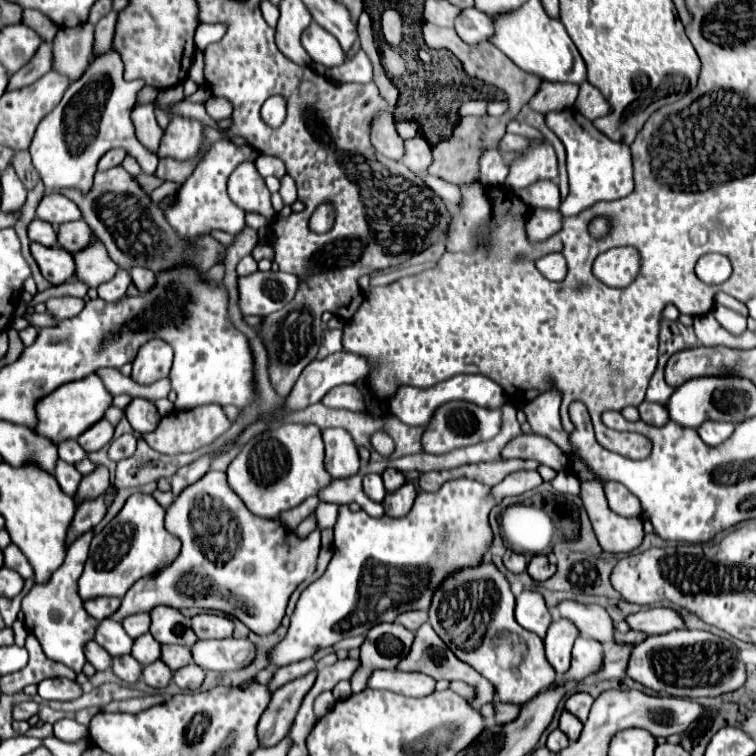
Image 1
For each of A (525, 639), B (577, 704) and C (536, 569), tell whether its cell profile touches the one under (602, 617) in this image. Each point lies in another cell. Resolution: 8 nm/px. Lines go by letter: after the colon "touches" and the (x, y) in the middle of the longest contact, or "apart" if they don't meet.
A: apart
B: apart
C: apart

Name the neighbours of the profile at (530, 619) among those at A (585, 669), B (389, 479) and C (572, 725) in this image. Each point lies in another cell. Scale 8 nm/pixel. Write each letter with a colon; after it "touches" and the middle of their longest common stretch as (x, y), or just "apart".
A: apart
B: apart
C: apart

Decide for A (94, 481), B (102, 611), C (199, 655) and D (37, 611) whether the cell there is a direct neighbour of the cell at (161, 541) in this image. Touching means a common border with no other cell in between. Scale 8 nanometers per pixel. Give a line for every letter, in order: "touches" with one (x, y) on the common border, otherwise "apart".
A: apart
B: touches (103, 595)
C: apart
D: touches (83, 569)

